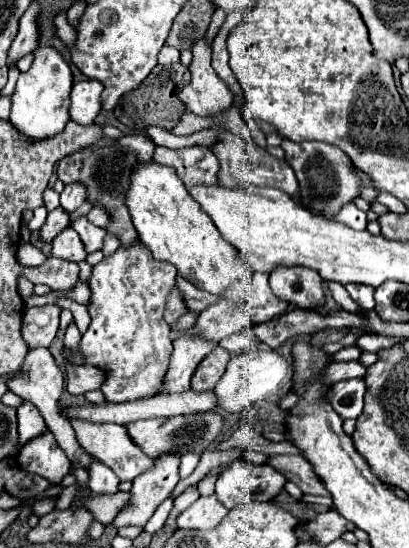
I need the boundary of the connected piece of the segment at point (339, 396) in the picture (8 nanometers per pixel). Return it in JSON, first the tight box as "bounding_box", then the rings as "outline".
{"bounding_box":[325,379,365,421],"outline":[[[347,379],[339,381],[329,387],[325,393],[325,401],[339,413],[343,421],[357,419],[363,411],[363,397],[365,397],[365,381],[359,379]]]}

